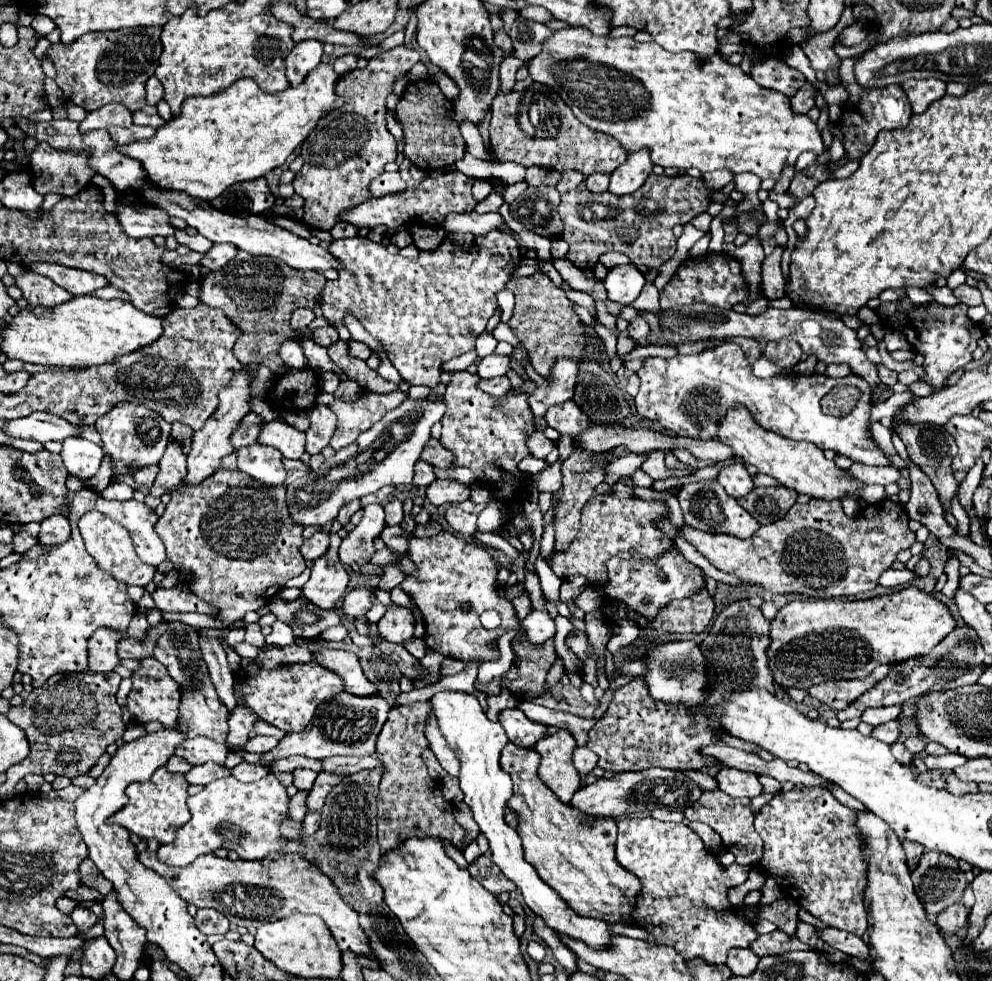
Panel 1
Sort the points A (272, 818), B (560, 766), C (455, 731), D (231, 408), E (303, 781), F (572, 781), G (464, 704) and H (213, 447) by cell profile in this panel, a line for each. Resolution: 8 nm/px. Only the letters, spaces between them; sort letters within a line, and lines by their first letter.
A
B F
C G
D H
E

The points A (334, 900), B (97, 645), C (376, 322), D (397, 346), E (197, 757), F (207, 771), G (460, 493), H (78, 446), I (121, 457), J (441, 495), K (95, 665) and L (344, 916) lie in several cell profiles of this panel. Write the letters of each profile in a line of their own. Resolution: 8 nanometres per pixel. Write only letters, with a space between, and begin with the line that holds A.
A L
B K
C D
E
F
G J
H
I

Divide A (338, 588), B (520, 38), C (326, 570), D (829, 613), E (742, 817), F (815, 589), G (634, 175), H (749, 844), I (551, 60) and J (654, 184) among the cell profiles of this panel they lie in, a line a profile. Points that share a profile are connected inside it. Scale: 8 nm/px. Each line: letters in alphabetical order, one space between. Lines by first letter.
A C
B
D
E H
F
G
I
J

